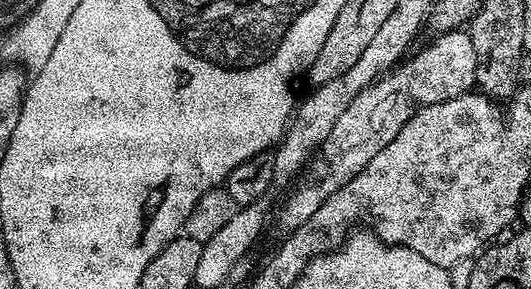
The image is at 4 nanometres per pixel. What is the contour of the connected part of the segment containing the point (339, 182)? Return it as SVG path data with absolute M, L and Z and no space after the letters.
M459 29L435 36L427 47L419 46L413 54L402 59L394 70L387 71L382 78L368 85L368 89L356 93L352 105L340 113L340 121L336 121L332 133L320 148L320 155L326 158L326 172L303 187L295 186L278 215L287 232L295 231L308 222L312 213L316 213L316 209L320 209L328 197L356 178L366 168L368 161L372 161L372 157L376 157L376 153L380 153L380 149L384 149L384 145L388 145L388 141L392 141L392 137L396 137L396 133L408 125L420 104L422 107L440 105L475 90L476 49L472 49L469 34Z

